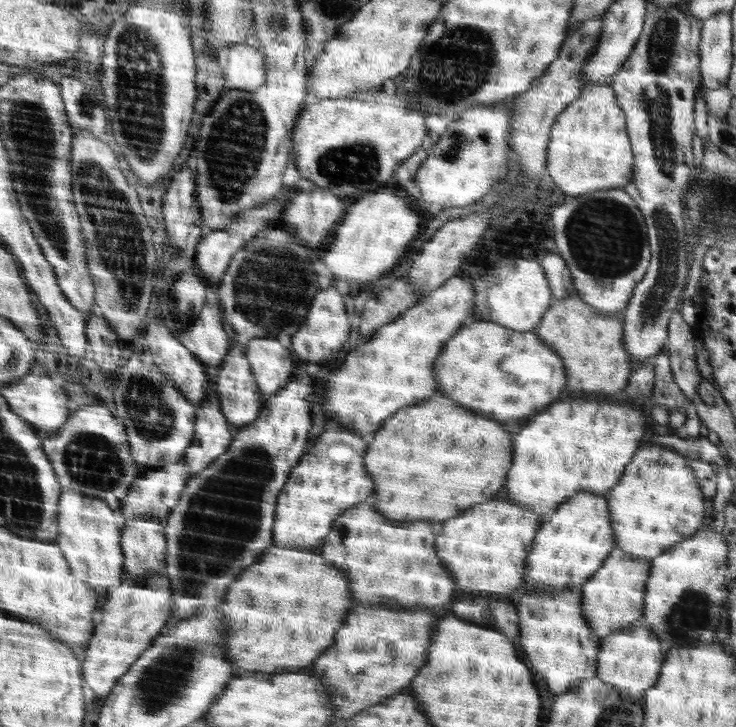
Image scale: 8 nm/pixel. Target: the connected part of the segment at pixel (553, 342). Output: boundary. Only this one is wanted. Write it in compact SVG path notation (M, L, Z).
M575 293L554 301L545 312L534 331L565 360L568 373L565 397L612 395L625 388L635 367L633 355L624 344L624 324L624 312L612 316L594 311L592 305Z

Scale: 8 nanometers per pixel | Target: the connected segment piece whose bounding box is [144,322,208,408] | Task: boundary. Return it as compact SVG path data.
M162 322L150 324L148 330L146 330L144 340L146 340L148 350L152 353L153 360L158 366L158 369L161 370L161 373L168 376L170 380L173 380L176 387L180 389L197 408L200 408L201 404L205 402L206 388L208 388L208 380L206 380L206 372L204 372L202 362L198 361L194 353L190 352L190 349L186 348L180 340L176 340L176 338L170 334L170 330L168 330Z

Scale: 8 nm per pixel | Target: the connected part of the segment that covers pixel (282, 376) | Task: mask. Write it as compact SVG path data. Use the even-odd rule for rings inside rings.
M274 337L246 340L246 357L252 364L252 371L264 395L276 395L290 380L292 358Z

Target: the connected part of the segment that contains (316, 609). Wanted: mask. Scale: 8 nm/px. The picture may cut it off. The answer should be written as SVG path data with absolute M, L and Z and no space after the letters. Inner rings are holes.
M271 546L261 559L257 561L252 567L249 567L248 570L230 587L228 588L227 594L224 596L223 602L217 604L216 607L222 609L222 613L226 613L226 624L229 624L229 627L226 627L225 638L226 643L226 652L229 655L229 662L233 664L233 668L236 668L238 677L245 677L256 672L264 673L280 673L288 670L300 670L304 667L308 667L313 663L314 659L317 659L318 656L324 654L330 646L336 642L336 632L342 628L345 624L346 618L351 614L353 604L352 597L352 583L351 578L346 570L343 570L340 566L326 561L326 558L323 558L323 554L316 554L316 552L308 552L308 550L302 549L288 549Z

